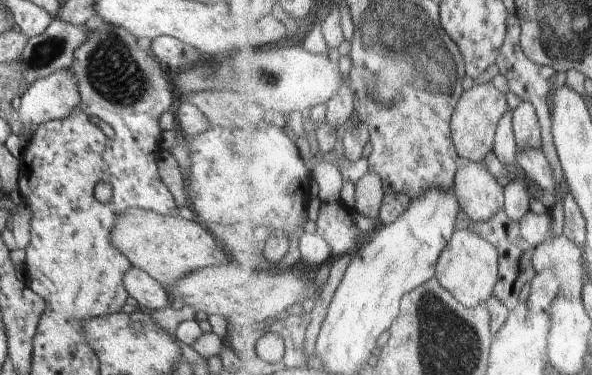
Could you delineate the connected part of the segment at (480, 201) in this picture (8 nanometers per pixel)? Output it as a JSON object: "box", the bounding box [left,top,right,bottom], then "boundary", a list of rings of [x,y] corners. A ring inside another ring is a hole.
{"box":[454,162,506,221],"boundary":[[[484,162],[462,163],[454,196],[473,221],[492,219],[505,208],[506,186],[496,179]]]}

